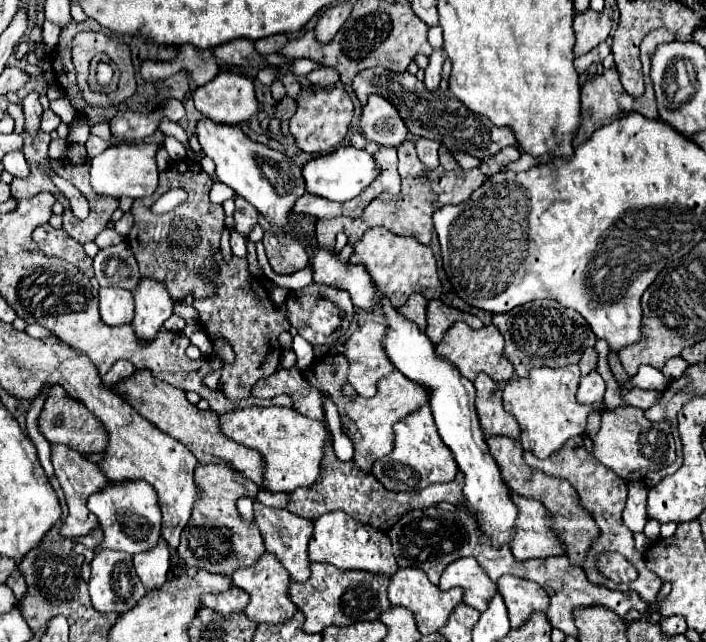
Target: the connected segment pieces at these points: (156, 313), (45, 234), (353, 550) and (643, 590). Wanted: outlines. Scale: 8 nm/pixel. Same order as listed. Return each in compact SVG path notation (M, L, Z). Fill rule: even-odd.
M145 277L139 281L139 289L135 289L135 317L131 321L131 327L133 327L139 343L147 345L157 337L165 319L169 319L173 315L171 303L173 303L173 299L167 295L167 289L163 287L163 283L155 281L155 279L145 279Z
M49 223L35 229L33 239L43 247L47 257L57 257L75 265L87 277L93 277L93 261L85 255L83 245L71 239L63 229L53 229Z
M329 511L319 515L313 521L313 535L309 541L309 561L331 563L339 569L363 569L371 573L393 575L397 571L397 561L391 551L391 541L385 533L375 527L365 527L365 537L359 537L359 529L355 519L351 519L343 511Z
M579 435L575 439L569 439L559 451L555 451L553 455L549 455L547 459L537 459L535 455L531 455L531 451L525 451L523 453L523 459L527 461L527 465L551 475L551 477L563 477L567 479L573 489L577 491L577 497L579 497L579 505L589 511L599 527L599 535L595 537L595 541L591 543L591 549L587 551L587 557L583 561L583 571L587 573L587 579L591 583L599 583L601 587L607 587L607 589L617 589L617 591L635 591L649 607L653 607L657 603L657 595L661 591L661 585L663 581L657 581L655 573L651 573L647 569L647 565L643 565L643 555L635 551L635 541L633 541L633 533L625 527L623 519L621 519L621 513L623 513L623 507L625 507L625 499L627 499L627 481L621 479L619 475L615 475L611 469L603 467L593 455L591 455L591 439L587 435ZM603 551L617 551L621 553L625 559L629 559L629 563L633 563L639 571L639 579L633 581L633 583L613 583L613 581L595 581L595 561L597 561L597 553L603 553Z

